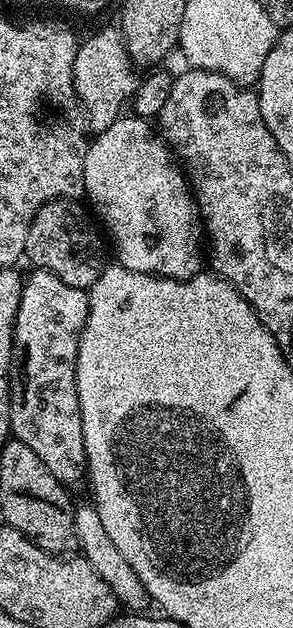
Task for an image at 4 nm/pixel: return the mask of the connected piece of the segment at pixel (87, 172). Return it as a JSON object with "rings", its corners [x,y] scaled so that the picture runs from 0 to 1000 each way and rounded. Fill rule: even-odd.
{"rings":[[[416,185],[386,193],[379,204],[341,209],[328,215],[331,220],[300,228],[290,242],[290,260],[283,261],[283,280],[290,282],[290,307],[287,314],[304,315],[300,326],[324,336],[331,333],[328,346],[338,349],[341,358],[365,368],[372,365],[369,377],[379,381],[379,392],[399,396],[396,416],[410,422],[427,424],[440,430],[457,430],[478,436],[529,436],[539,443],[594,443],[614,449],[631,447],[638,443],[662,443],[669,436],[689,435],[693,424],[686,424],[686,411],[672,406],[672,396],[689,396],[693,392],[693,349],[686,336],[672,333],[672,320],[659,315],[659,304],[645,299],[645,291],[608,260],[597,256],[594,247],[584,244],[573,232],[543,218],[539,209],[522,207],[505,193],[464,185]]]}

